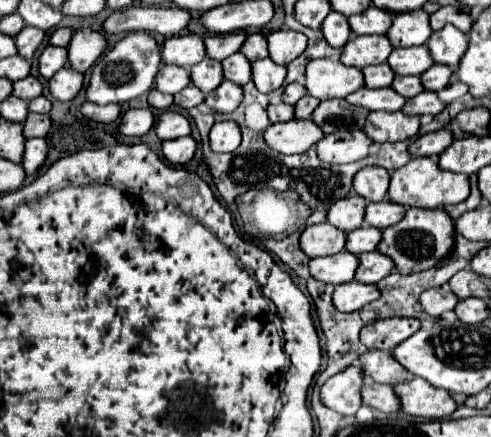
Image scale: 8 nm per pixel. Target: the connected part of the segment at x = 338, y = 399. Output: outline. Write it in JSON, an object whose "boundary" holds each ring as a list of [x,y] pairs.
{"boundary":[[[359,366],[345,368],[343,372],[335,374],[321,386],[323,404],[343,416],[353,416],[363,404],[361,400],[363,380],[365,376]]]}

